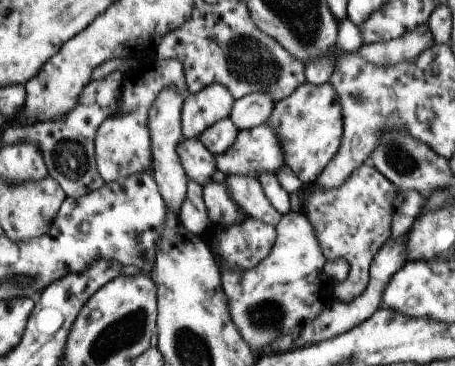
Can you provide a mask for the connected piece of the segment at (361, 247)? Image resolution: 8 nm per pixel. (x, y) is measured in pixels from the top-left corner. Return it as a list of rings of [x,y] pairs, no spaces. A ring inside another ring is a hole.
[[[369,162],[362,163],[350,177],[336,189],[312,189],[304,194],[304,205],[297,210],[306,215],[316,235],[325,261],[344,259],[348,262],[348,275],[344,281],[334,283],[335,299],[348,303],[358,297],[369,279],[369,265],[374,253],[390,237],[392,199],[396,188]]]

